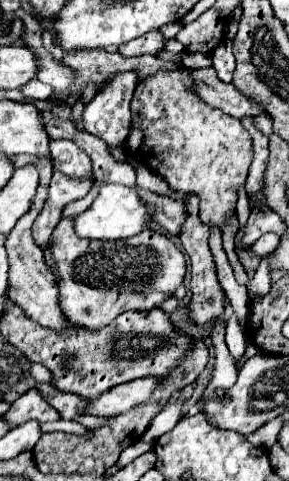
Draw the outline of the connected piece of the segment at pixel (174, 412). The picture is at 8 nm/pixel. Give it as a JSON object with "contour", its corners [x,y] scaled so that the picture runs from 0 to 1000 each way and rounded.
{"contour":[[[657,798],[651,807],[637,807],[637,823],[609,836],[609,840],[595,840],[588,848],[574,848],[567,857],[554,857],[554,861],[540,861],[533,865],[533,873],[519,877],[519,886],[512,886],[512,894],[491,902],[491,919],[505,919],[505,923],[526,923],[533,915],[547,915],[567,898],[581,898],[581,894],[595,894],[602,886],[609,886],[609,877],[623,873],[623,852],[630,852],[630,840],[664,823],[664,807],[671,807],[671,798]]]}

